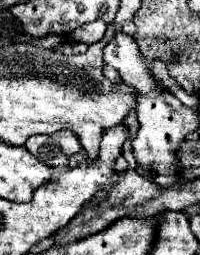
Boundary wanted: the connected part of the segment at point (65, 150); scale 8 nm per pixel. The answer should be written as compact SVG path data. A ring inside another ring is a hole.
M60 130L48 136L32 136L26 142L30 154L48 166L66 166L68 158L82 150L80 140L72 130Z

